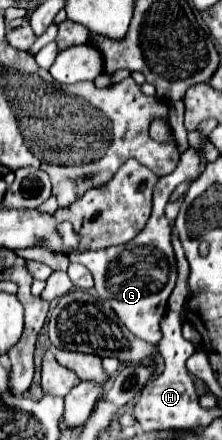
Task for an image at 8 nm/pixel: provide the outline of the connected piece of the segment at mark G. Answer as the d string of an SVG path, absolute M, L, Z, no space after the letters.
M189 147L181 153L181 159L169 175L159 177L155 189L153 189L153 213L143 227L143 231L131 239L125 245L111 245L103 251L81 251L81 253L69 253L71 261L83 263L93 279L95 279L95 291L101 301L109 303L111 309L117 313L117 317L135 333L135 337L157 345L161 341L161 319L167 315L167 297L171 295L171 289L175 287L177 269L175 269L175 255L171 247L171 225L165 217L163 209L169 203L171 191L187 179L197 179L201 171L205 169L205 157Z

